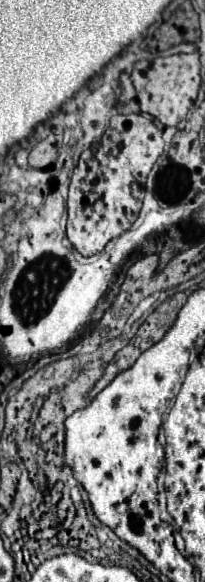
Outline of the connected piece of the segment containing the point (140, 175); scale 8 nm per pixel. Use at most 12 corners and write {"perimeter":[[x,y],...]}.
{"perimeter":[[114,116],[82,152],[68,238],[82,256],[134,224],[162,130]]}

